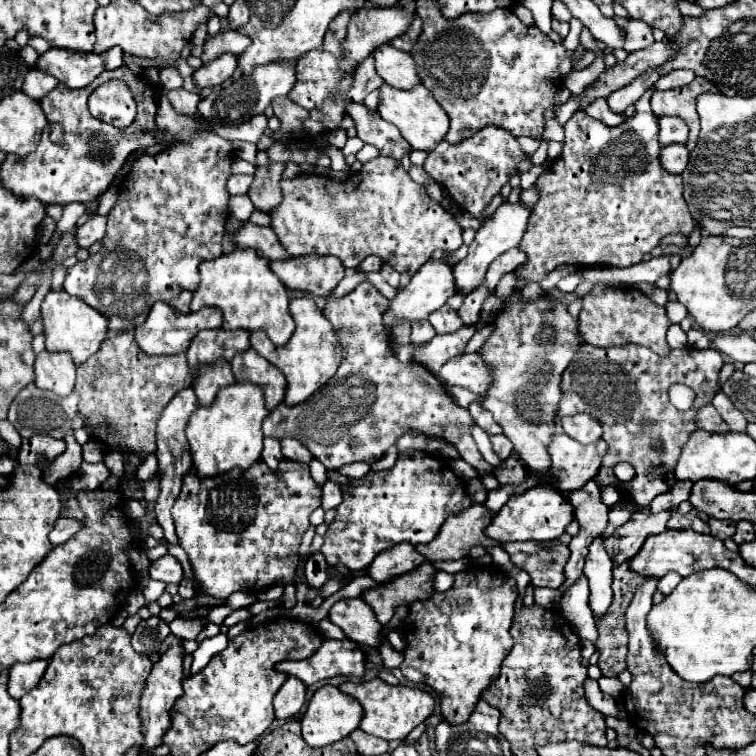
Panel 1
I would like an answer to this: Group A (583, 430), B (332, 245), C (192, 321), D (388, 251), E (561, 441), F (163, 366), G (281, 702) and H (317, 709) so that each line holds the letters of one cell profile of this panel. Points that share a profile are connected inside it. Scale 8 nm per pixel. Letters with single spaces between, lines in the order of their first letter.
A
B D
C
E
F
G
H

